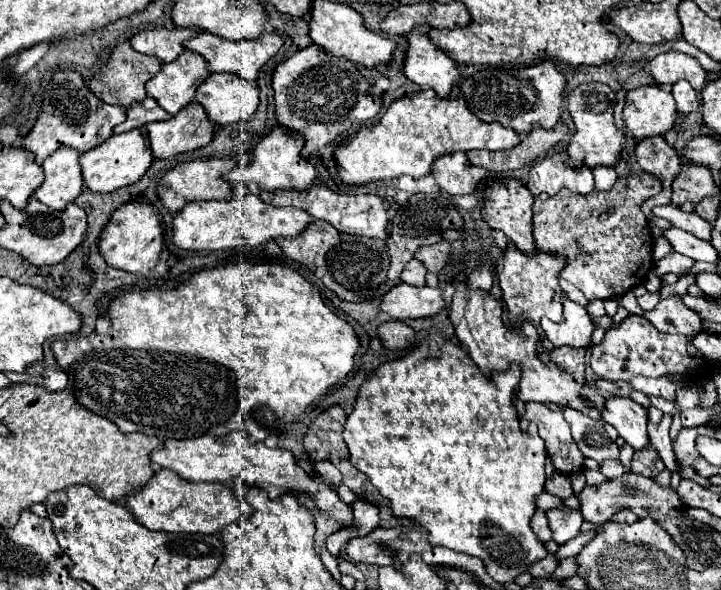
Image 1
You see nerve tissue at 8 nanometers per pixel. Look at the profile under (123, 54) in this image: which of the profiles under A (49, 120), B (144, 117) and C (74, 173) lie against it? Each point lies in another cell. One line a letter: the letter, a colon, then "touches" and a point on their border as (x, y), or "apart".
A: touches (103, 100)
B: touches (137, 102)
C: apart

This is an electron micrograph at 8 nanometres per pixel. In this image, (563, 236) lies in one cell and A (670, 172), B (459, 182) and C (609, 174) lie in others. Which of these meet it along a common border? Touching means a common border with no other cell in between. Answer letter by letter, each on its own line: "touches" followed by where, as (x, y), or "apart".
A: touches (655, 176)
B: apart
C: touches (607, 190)

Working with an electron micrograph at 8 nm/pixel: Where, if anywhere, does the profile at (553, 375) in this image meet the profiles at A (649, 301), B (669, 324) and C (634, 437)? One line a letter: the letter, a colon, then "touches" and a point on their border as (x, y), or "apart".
A: apart
B: apart
C: touches (605, 408)

